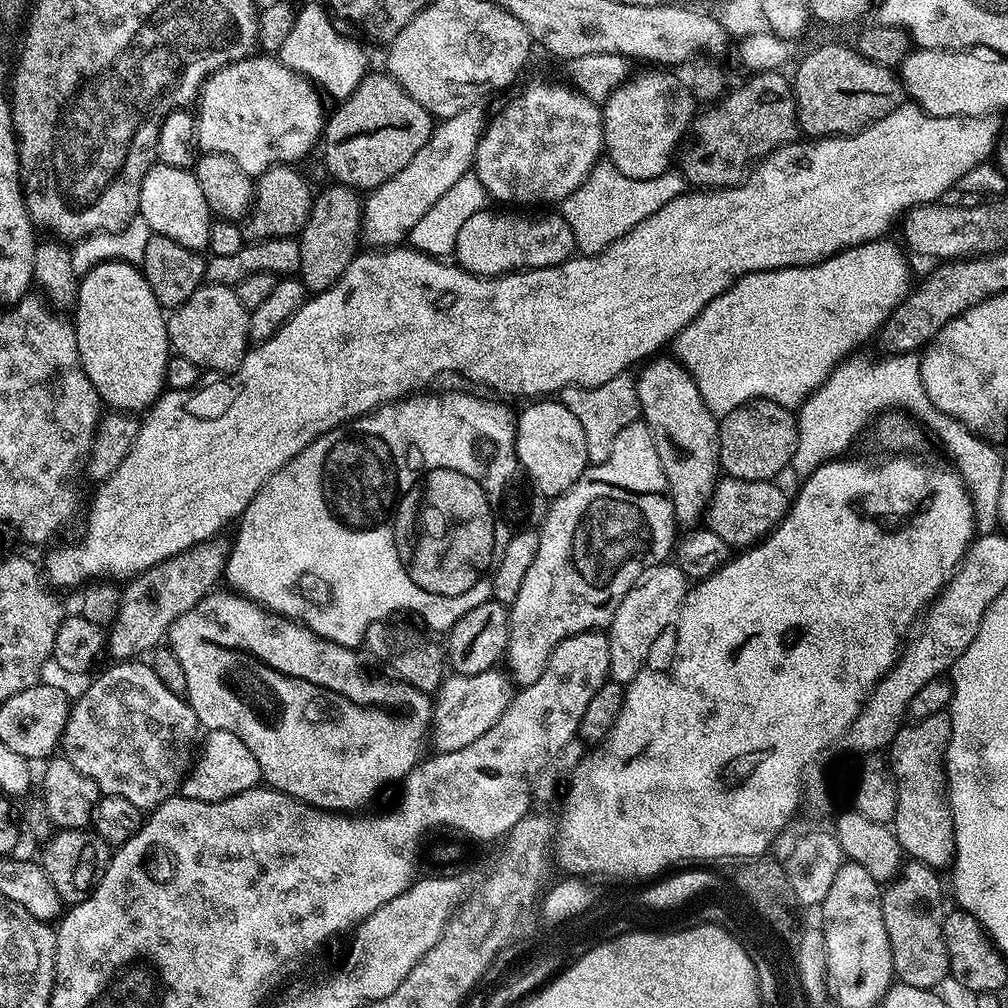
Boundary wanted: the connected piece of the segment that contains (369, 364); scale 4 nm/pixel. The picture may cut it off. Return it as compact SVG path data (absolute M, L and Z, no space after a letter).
M908 102L903 106L895 108L890 114L886 114L880 120L871 121L867 126L861 127L859 132L851 133L847 136L826 136L817 139L815 142L804 142L808 144L800 144L801 142L793 142L784 145L782 148L775 148L769 156L763 157L741 179L739 182L727 187L727 188L714 188L711 190L688 190L685 191L683 196L674 198L670 202L666 202L666 206L662 206L662 210L658 210L654 214L650 214L650 218L646 218L638 226L634 226L628 231L628 233L622 238L618 238L613 242L609 248L604 248L602 251L595 254L580 254L575 258L570 260L562 260L558 264L553 264L550 268L529 268L527 270L521 270L519 272L510 272L502 276L476 276L472 272L465 272L463 268L457 266L455 263L449 262L449 264L443 264L443 259L437 258L435 255L429 254L427 252L417 252L415 248L411 246L393 246L387 250L368 250L368 252L363 256L363 254L357 254L353 256L350 266L344 271L344 275L341 276L340 281L334 286L330 286L324 292L315 293L311 298L305 299L304 305L292 315L281 328L276 331L276 335L269 338L269 340L259 341L258 346L253 347L250 351L244 355L244 361L242 366L237 372L227 373L226 378L212 378L212 381L207 384L207 382L201 383L199 386L187 391L187 392L173 392L171 390L165 391L161 395L160 399L152 405L151 408L147 409L146 415L139 421L136 430L136 440L130 446L130 450L126 454L126 458L122 458L122 462L118 466L118 470L111 472L107 478L105 478L99 485L100 488L96 492L96 497L92 500L92 505L88 508L88 525L84 528L84 537L81 538L77 544L72 544L69 548L56 548L52 553L49 554L48 560L52 563L52 580L56 584L80 584L83 580L85 582L96 582L101 578L110 578L106 576L124 576L123 578L133 578L140 573L146 571L148 568L155 566L160 560L168 559L171 556L178 555L180 552L185 551L194 544L202 543L204 540L211 540L213 536L223 533L227 526L228 520L232 522L239 521L240 517L244 515L244 511L248 508L248 503L250 503L258 494L258 490L264 483L270 479L279 470L282 465L287 462L287 460L292 460L296 457L298 453L303 450L311 440L316 439L317 436L322 432L329 432L331 428L339 428L341 426L347 425L349 422L356 419L357 416L367 416L369 412L377 409L382 404L389 403L394 400L399 400L401 398L407 397L409 394L415 393L417 390L424 390L429 387L428 383L431 382L435 376L440 376L443 372L456 372L460 371L466 376L470 376L474 380L478 380L482 384L486 384L488 387L493 388L496 392L502 392L504 394L512 394L514 396L532 396L528 398L540 398L545 394L556 394L559 393L561 388L567 388L569 386L579 386L582 388L593 388L594 386L602 386L602 382L610 382L610 378L615 376L625 375L629 371L628 367L631 364L639 365L641 362L647 361L649 358L655 357L656 352L659 350L663 344L671 345L675 341L676 335L681 332L681 330L686 327L689 322L695 318L700 311L707 304L709 304L715 296L722 294L727 288L732 285L735 280L741 280L746 274L751 272L772 272L775 268L804 268L807 264L817 264L822 262L826 258L831 256L837 256L838 253L844 251L846 248L853 248L859 244L865 244L867 240L879 240L885 235L884 232L888 227L891 226L892 220L899 221L909 210L916 208L919 204L930 204L941 199L940 196L943 192L948 192L957 187L959 179L962 178L968 170L972 170L974 166L978 166L979 163L987 161L989 157L997 151L998 141L1001 139L1002 133L1000 133L1000 116L996 114L987 114L984 116L930 116L923 108L917 106L915 103Z

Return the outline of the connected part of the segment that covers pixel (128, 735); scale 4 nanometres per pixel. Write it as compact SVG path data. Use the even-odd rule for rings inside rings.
M122 660L106 669L73 703L61 740L63 755L82 774L94 780L103 795L126 798L143 808L163 804L177 793L192 762L194 742L199 739L200 723L187 699L174 694L159 681L149 663Z

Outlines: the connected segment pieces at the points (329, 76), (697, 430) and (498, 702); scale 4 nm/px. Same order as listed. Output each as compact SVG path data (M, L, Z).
M323 3L308 4L304 9L299 9L290 34L286 34L282 42L278 59L287 68L307 76L325 93L328 91L336 96L335 98L343 98L349 96L360 85L370 65L363 46L358 41L343 36L332 22L334 22L333 17Z
M649 359L639 369L640 376L635 377L640 414L652 431L660 459L662 480L676 515L676 523L680 526L696 526L705 515L716 481L722 472L720 426L706 402L702 402L702 394L698 394L694 378L680 365L679 360L660 359Z
M493 670L473 676L445 675L434 696L434 719L430 724L430 740L432 738L440 752L453 752L462 750L462 746L470 746L474 738L482 738L482 734L486 734L486 730L502 718L514 692L508 689L509 679L501 672Z

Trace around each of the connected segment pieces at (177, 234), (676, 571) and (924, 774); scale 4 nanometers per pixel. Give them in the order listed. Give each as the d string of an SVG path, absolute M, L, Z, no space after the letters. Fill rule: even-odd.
M153 164L152 169L144 176L140 187L140 210L138 213L152 227L157 236L174 238L178 246L203 253L210 242L213 214L208 209L202 189L198 187L195 171L161 164Z
M665 562L650 566L650 570L642 570L642 578L630 586L606 629L610 648L608 675L615 683L628 685L647 665L644 663L647 662L656 639L667 628L669 631L670 625L677 619L689 587L689 578L676 562Z
M947 711L930 714L930 718L905 723L886 749L888 767L896 779L898 806L894 831L901 853L937 870L947 869L956 859L956 835L948 801L946 771L951 733L952 717Z

